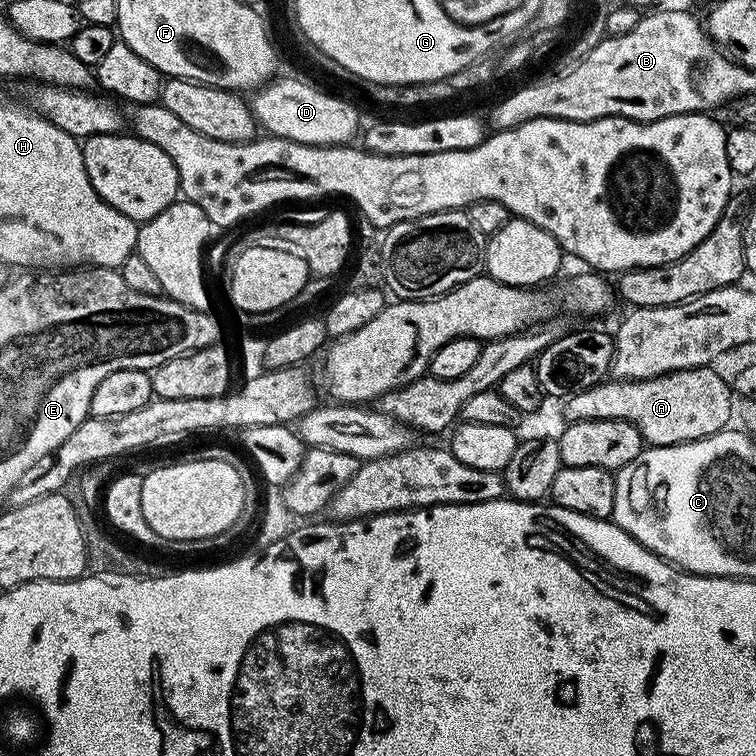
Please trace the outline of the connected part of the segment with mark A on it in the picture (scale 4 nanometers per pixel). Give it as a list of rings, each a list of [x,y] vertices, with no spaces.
[[[710,367],[687,368],[681,372],[670,372],[667,376],[655,376],[649,380],[622,380],[608,378],[586,390],[576,392],[563,401],[565,421],[574,420],[625,420],[640,431],[645,445],[661,448],[671,444],[687,444],[690,440],[701,440],[716,432],[723,432],[733,419],[731,400],[734,392],[730,384],[718,376]]]

